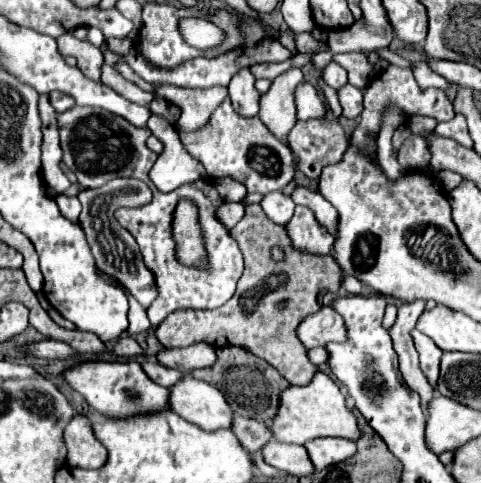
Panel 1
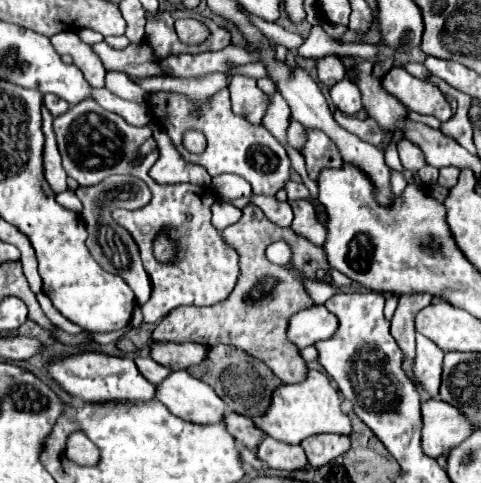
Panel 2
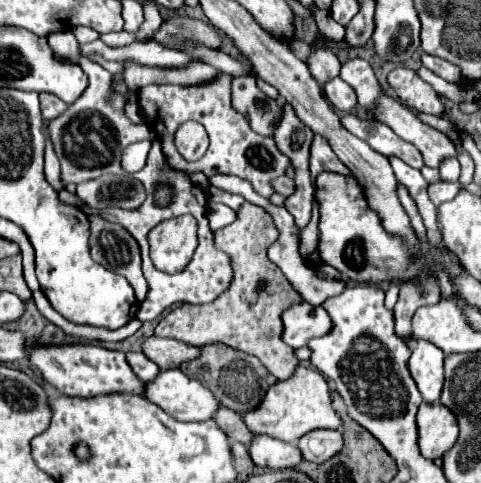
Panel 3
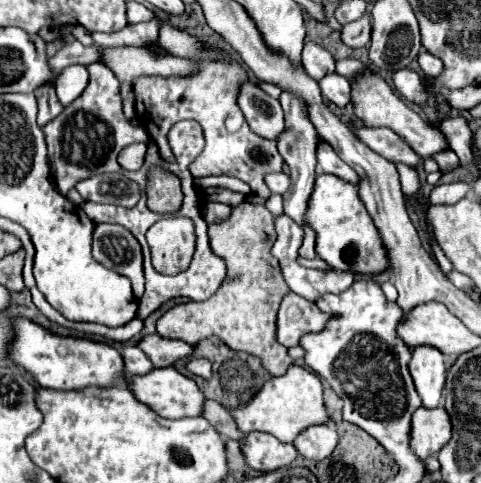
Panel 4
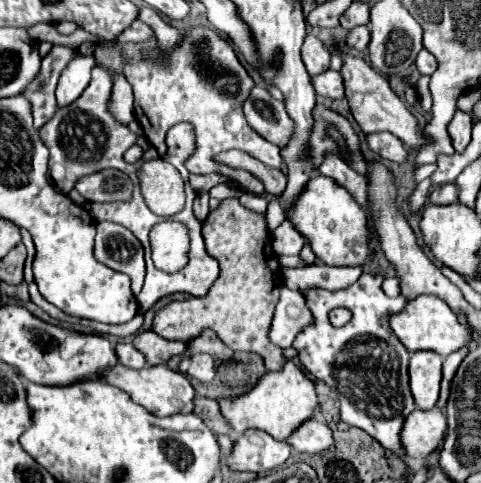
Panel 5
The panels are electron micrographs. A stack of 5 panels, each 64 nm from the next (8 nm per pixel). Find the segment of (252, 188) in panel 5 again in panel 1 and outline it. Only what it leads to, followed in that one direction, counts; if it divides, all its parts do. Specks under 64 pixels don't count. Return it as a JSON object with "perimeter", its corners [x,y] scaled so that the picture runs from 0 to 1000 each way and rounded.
{"perimeter":[[[478,203],[441,232],[428,261],[403,273],[370,273],[374,294],[399,327],[424,340],[432,369],[453,373],[466,364],[491,369],[511,381],[516,398],[561,402],[586,393],[611,369],[611,331],[595,298],[561,277],[561,269],[541,253],[541,244],[507,244],[482,228]]]}

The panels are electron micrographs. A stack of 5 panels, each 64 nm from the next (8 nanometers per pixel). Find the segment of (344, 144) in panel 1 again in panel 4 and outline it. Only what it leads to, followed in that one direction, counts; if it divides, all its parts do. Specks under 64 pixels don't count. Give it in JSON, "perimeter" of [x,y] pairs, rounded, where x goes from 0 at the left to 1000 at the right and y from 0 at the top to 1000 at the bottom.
{"perimeter":[[[665,298],[657,319],[661,319],[661,340],[657,340],[661,360],[694,360],[736,385],[748,381],[748,364],[723,340],[715,340],[715,331],[707,331],[707,323],[690,311],[686,298]]]}

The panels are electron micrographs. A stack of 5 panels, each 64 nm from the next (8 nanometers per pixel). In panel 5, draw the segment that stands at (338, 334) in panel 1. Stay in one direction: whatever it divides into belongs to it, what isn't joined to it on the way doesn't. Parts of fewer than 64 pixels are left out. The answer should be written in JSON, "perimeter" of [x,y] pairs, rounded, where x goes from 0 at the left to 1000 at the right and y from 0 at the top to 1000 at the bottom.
{"perimeter":[[[586,592],[582,621],[574,629],[570,658],[557,687],[561,708],[582,720],[599,720],[615,700],[615,692],[644,667],[649,667],[649,650],[632,629],[632,613],[624,605]]]}

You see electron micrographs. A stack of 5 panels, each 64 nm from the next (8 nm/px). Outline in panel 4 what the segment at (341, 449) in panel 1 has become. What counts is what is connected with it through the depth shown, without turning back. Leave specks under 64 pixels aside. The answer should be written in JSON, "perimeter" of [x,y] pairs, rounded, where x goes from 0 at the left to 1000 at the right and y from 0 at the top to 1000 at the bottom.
{"perimeter":[[[661,878],[644,882],[632,894],[620,899],[611,911],[611,928],[632,944],[649,952],[674,952],[690,940],[690,932],[703,919],[703,899],[694,878]]]}

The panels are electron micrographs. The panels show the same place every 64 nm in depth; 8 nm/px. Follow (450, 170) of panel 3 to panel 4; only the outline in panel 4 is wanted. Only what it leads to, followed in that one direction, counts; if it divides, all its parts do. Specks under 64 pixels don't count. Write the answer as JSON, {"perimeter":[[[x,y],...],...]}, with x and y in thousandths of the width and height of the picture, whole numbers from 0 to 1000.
{"perimeter":[[[931,306],[931,311],[923,311],[923,315],[915,315],[915,319],[902,319],[898,323],[902,331],[906,331],[906,340],[915,344],[915,352],[919,356],[931,356],[940,344],[948,344],[952,340],[952,323]]]}

